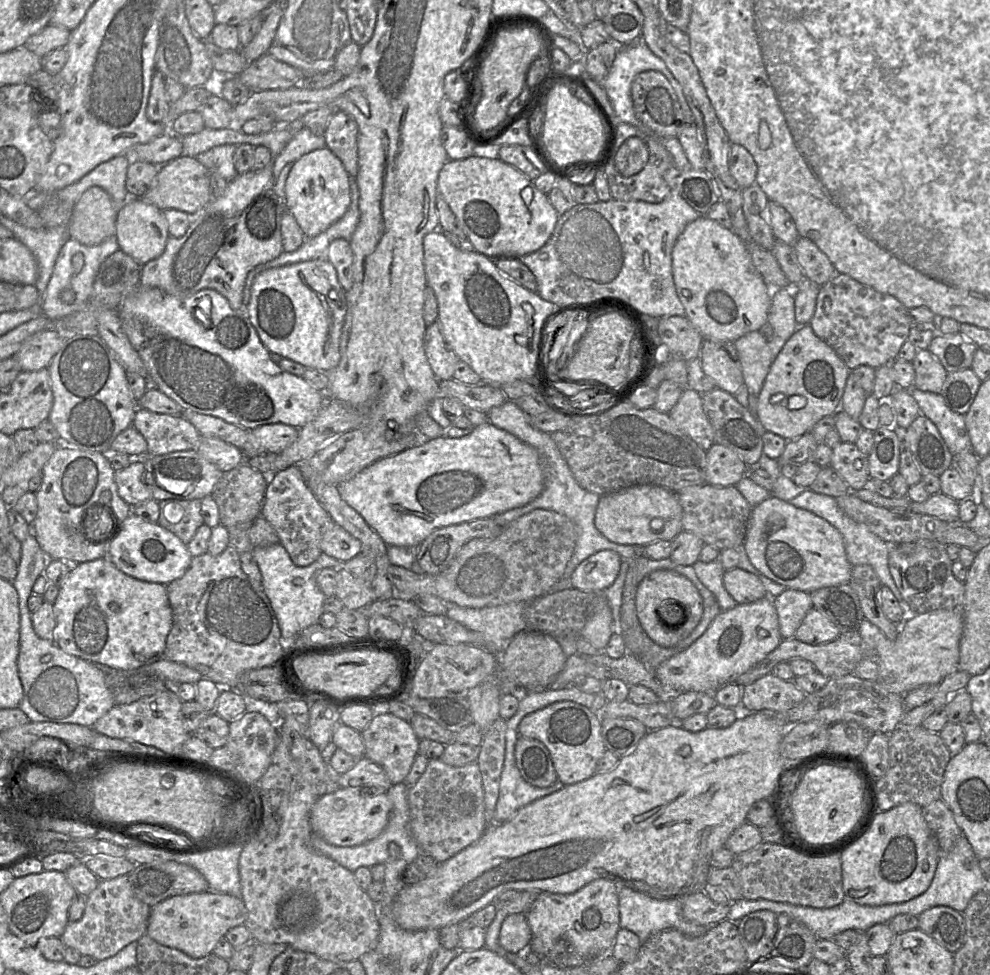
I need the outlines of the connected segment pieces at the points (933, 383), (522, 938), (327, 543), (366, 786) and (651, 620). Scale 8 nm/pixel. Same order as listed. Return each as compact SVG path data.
M918 350L912 365L915 370L914 388L940 394L947 378L947 370L928 350Z
M508 914L503 920L499 932L499 944L509 953L526 950L532 939L531 929L525 914Z
M330 521L322 536L320 548L322 553L344 563L361 553L362 545L358 539L334 521Z
M366 757L356 759L352 769L336 776L336 786L360 787L364 795L386 793L392 786L384 769Z
M665 569L655 570L644 577L637 588L635 606L642 629L662 647L672 647L688 637L703 614L702 598L691 581Z

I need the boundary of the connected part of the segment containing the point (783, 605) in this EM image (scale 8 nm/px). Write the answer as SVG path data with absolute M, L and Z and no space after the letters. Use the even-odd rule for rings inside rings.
M786 589L774 599L779 621L779 631L783 640L794 638L802 620L813 608L810 593Z

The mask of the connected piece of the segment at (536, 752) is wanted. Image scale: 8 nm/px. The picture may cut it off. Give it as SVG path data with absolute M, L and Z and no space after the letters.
M519 733L515 761L521 777L532 786L546 788L558 779L547 748L540 741L521 737Z

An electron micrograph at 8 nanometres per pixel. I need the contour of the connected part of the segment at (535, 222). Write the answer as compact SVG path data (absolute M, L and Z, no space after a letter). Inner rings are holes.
M472 155L460 160L447 160L438 176L438 195L459 220L473 249L491 259L521 258L542 248L551 237L559 214L547 194L539 191L532 180L499 158Z

